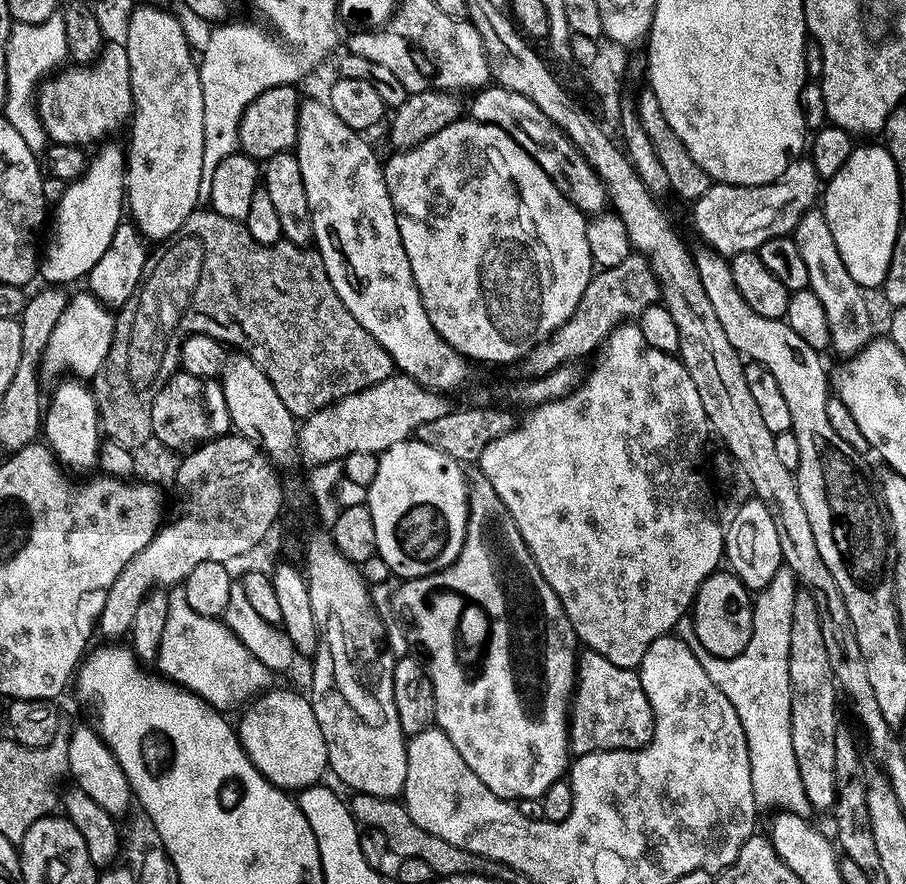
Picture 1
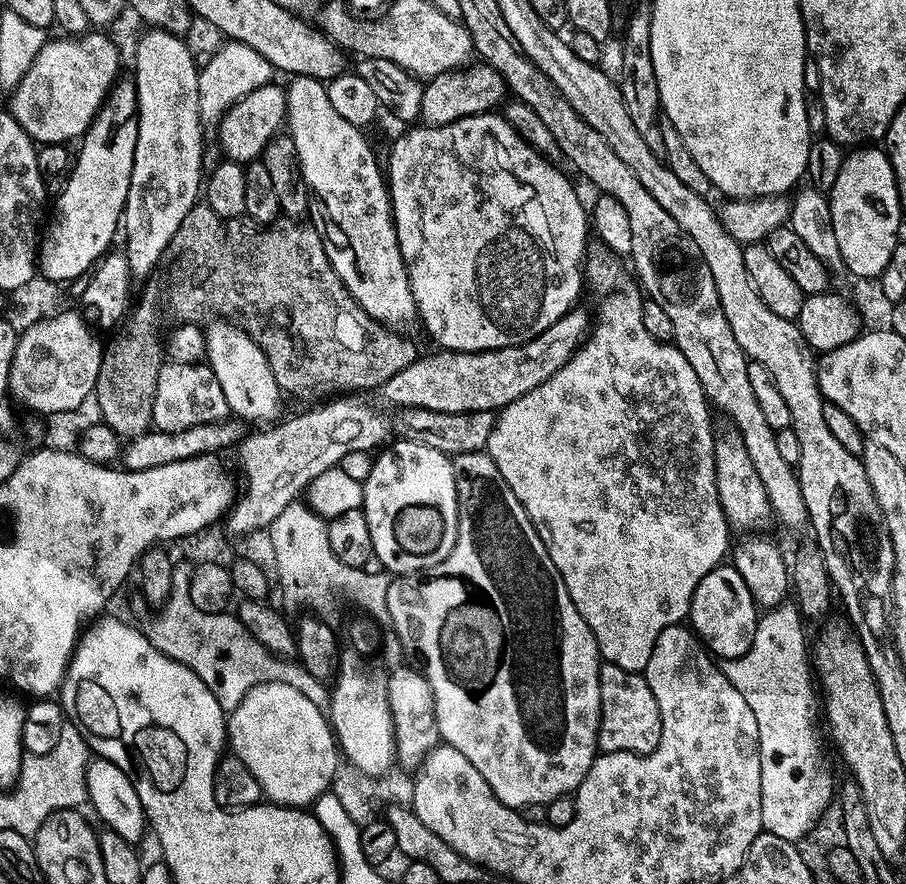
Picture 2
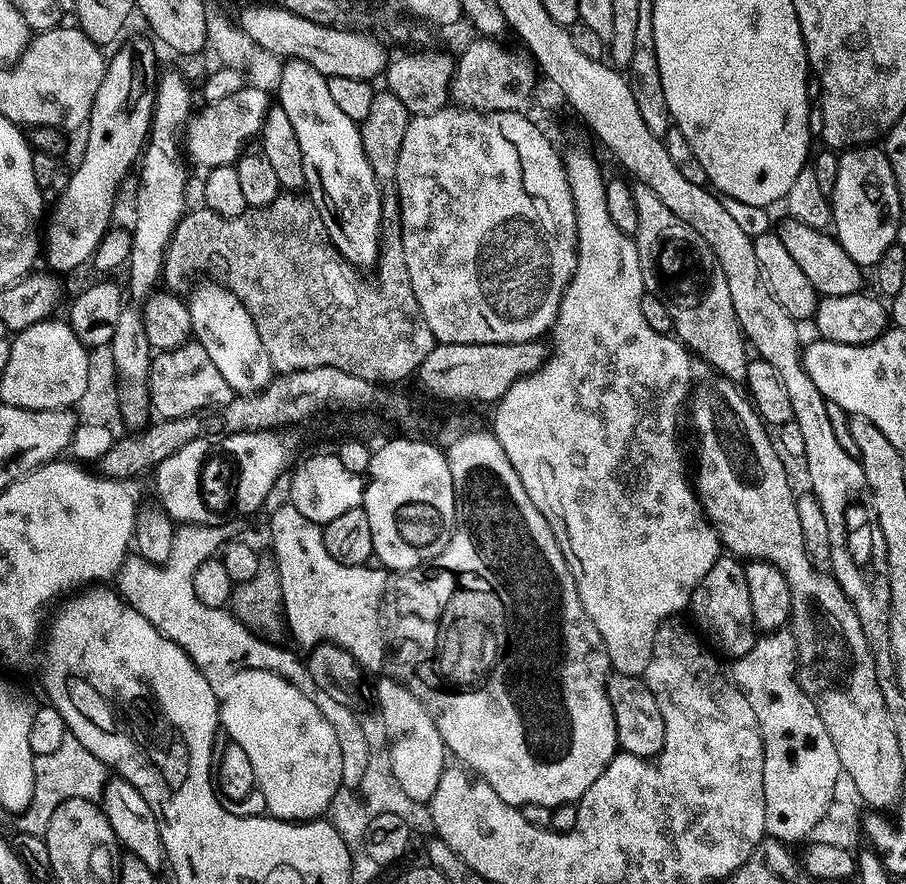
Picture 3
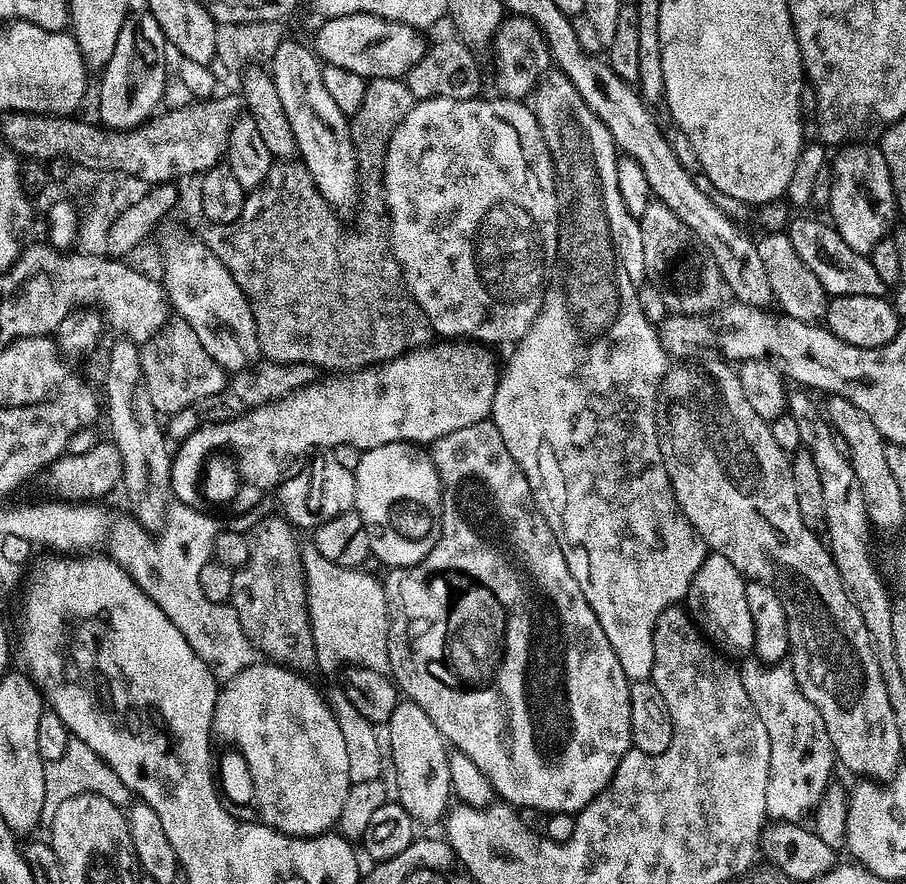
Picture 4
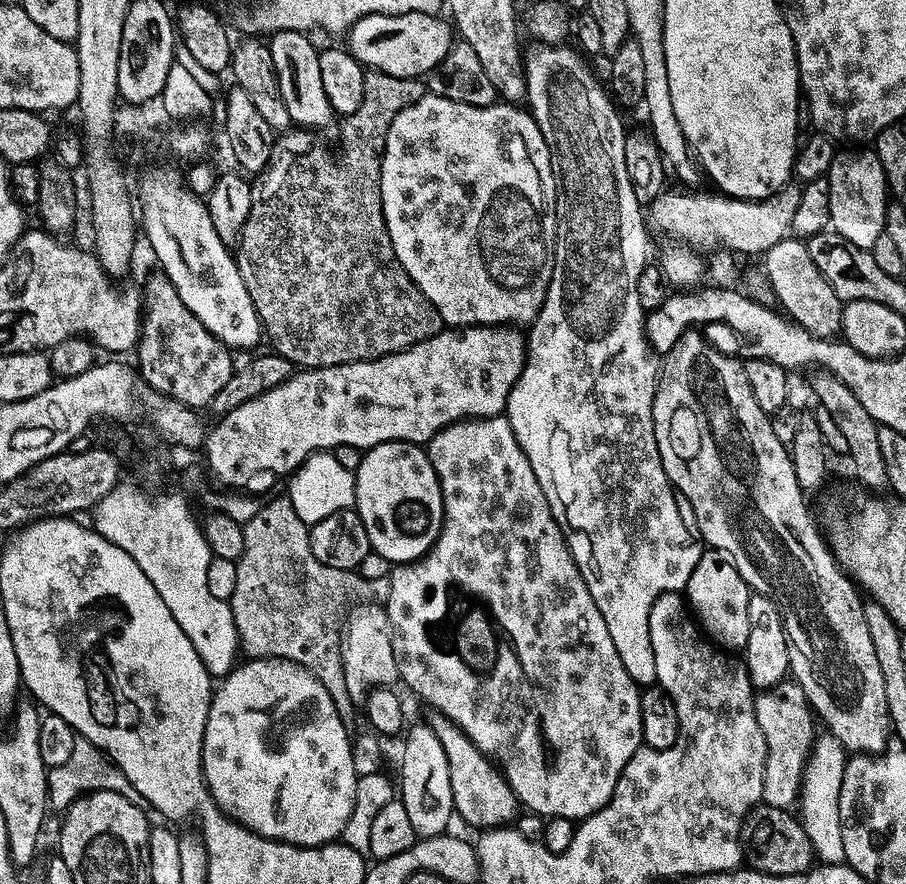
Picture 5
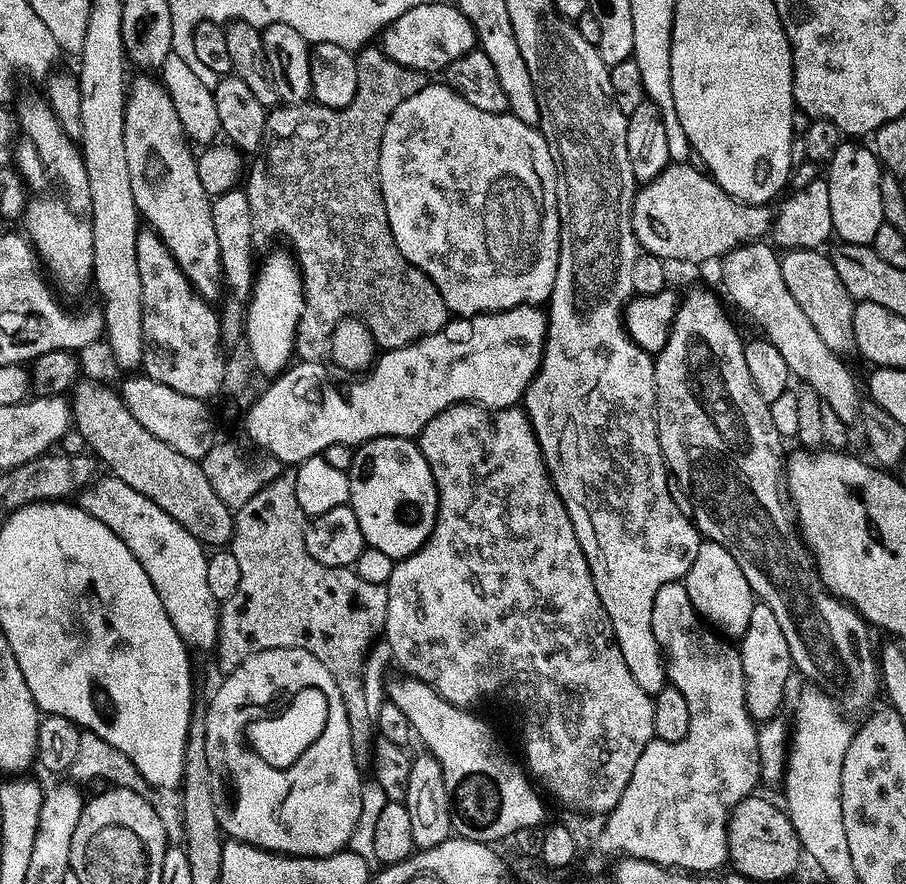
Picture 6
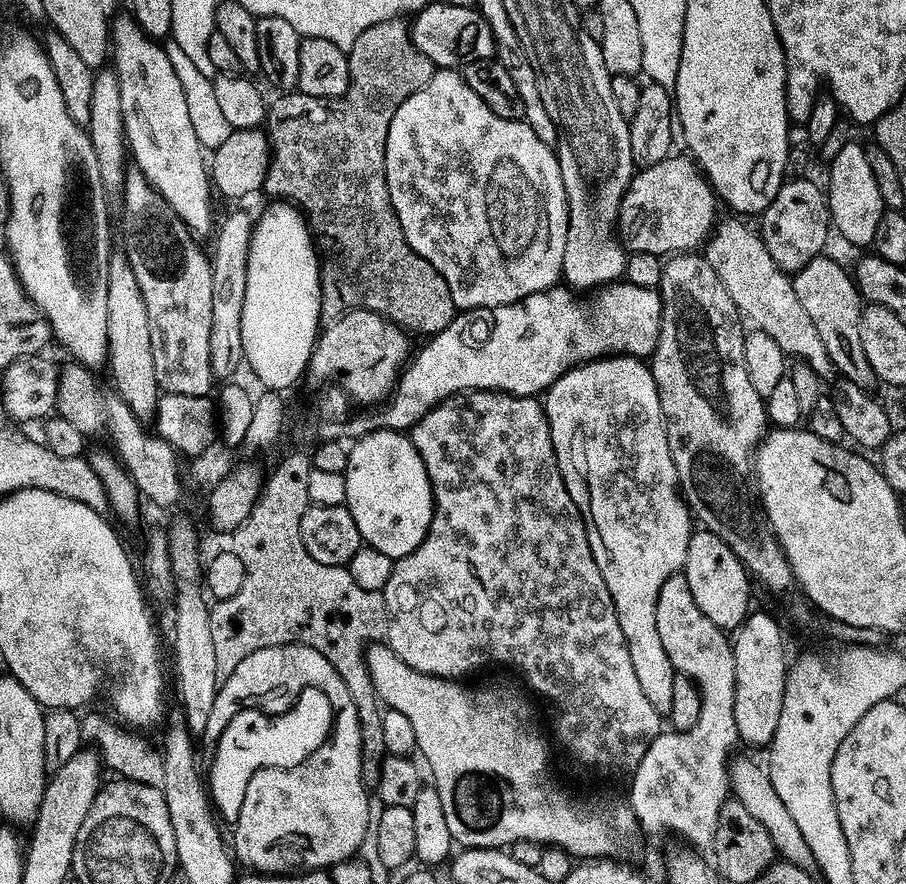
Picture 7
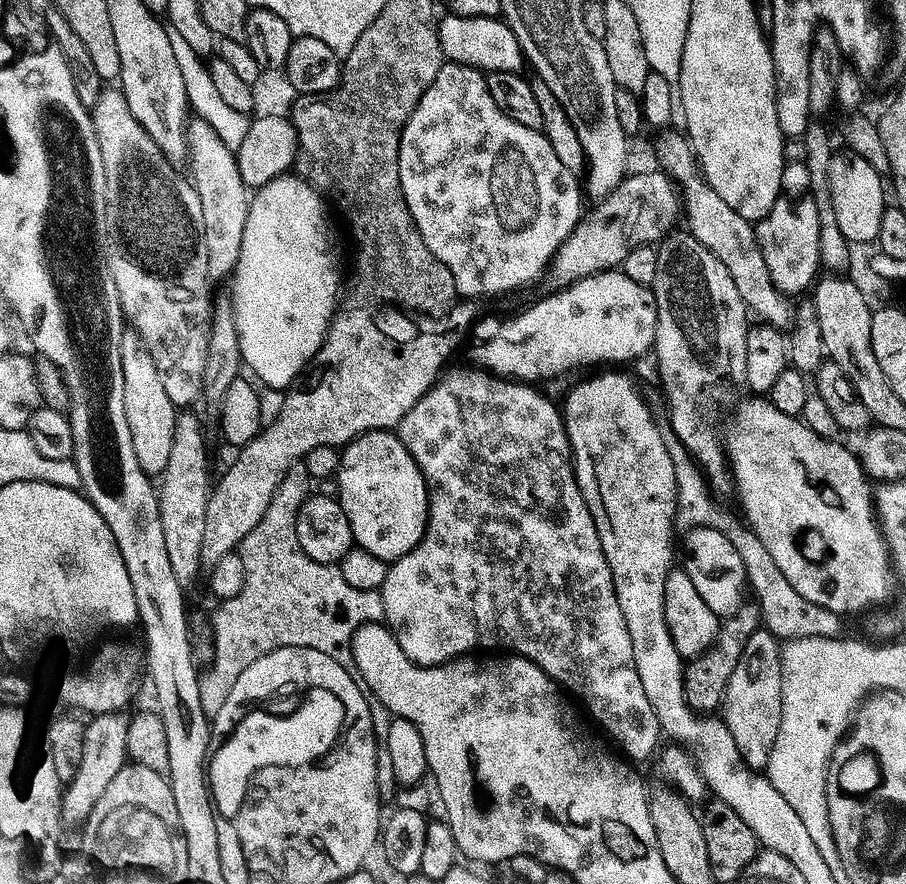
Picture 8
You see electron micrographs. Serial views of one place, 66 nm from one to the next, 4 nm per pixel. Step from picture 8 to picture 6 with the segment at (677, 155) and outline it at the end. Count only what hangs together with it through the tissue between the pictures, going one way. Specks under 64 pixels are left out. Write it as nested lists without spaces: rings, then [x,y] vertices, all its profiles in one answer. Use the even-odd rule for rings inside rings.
[[[757,242],[751,246],[736,248],[722,260],[724,288],[728,291],[729,298],[764,331],[761,333],[774,345],[778,354],[782,354],[782,358],[786,358],[786,366],[790,366],[793,377],[800,384],[809,384],[820,395],[820,399],[830,406],[830,410],[837,412],[838,418],[842,418],[842,422],[846,422],[850,426],[855,425],[855,420],[860,416],[861,385],[860,388],[856,385],[851,370],[844,365],[845,361],[832,352],[830,346],[826,346],[826,342],[822,342],[822,338],[818,338],[818,330],[814,330],[814,325],[810,323],[810,318],[806,318],[802,306],[798,306],[798,302],[794,302],[794,294],[790,294],[790,286],[786,286],[786,282],[782,278],[780,261],[781,257],[778,255],[777,249],[768,242]]]

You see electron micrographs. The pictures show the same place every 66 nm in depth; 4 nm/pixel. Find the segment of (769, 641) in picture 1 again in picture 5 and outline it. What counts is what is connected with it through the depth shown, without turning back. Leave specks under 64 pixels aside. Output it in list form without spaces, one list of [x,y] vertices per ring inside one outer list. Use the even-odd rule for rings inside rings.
[[[785,682],[776,688],[761,691],[756,696],[756,713],[758,726],[762,726],[762,734],[766,734],[768,747],[764,804],[769,808],[795,809],[804,786],[804,771],[808,768],[812,748],[818,739],[817,717],[806,694],[795,682]]]

